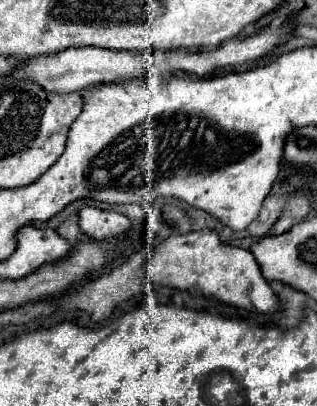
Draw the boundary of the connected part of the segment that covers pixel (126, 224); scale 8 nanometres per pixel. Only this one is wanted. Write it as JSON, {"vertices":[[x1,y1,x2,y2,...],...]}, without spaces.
{"vertices":[[86,206,78,212,78,224,82,232,94,240,114,240,134,228,134,222,114,210,98,210]]}

